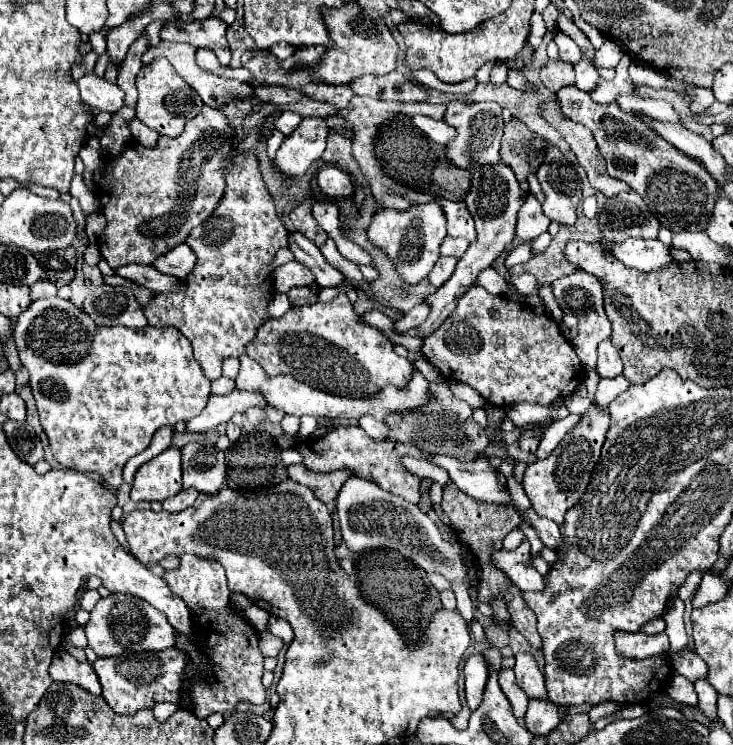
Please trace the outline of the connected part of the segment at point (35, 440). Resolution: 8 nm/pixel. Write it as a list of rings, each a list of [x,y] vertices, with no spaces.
[[[8,420],[4,424],[4,434],[16,456],[20,456],[20,460],[24,460],[26,464],[34,466],[38,460],[44,460],[44,448],[40,436],[28,422],[16,424],[14,420]]]

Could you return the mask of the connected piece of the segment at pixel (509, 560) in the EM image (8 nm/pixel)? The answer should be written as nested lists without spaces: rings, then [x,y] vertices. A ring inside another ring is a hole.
[[[524,540],[516,550],[496,550],[492,552],[492,562],[498,570],[502,570],[514,586],[520,590],[540,592],[544,588],[542,576],[530,564],[530,542]]]

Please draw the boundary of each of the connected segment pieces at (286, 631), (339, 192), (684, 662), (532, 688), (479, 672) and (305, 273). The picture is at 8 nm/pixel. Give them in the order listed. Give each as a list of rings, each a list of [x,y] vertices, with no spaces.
[[[270,616],[270,622],[268,622],[268,626],[266,626],[266,628],[269,632],[272,632],[274,636],[282,638],[286,644],[290,644],[290,642],[292,642],[292,638],[294,638],[292,626],[290,626],[286,620],[282,620],[282,618]]]
[[[324,166],[320,172],[318,172],[318,188],[322,194],[326,196],[336,196],[336,198],[342,198],[342,196],[350,196],[350,188],[352,188],[352,180],[346,172],[342,172],[340,168],[336,166]]]
[[[684,648],[680,656],[674,652],[668,652],[668,658],[672,660],[670,662],[672,672],[686,676],[690,682],[696,682],[708,676],[708,664],[698,654],[690,652],[688,648]]]
[[[518,652],[516,654],[514,672],[516,672],[516,680],[518,680],[520,688],[530,698],[546,698],[546,692],[544,692],[544,688],[546,688],[544,686],[544,676],[542,676],[536,660],[530,654],[524,654],[524,652]]]
[[[474,654],[464,664],[464,680],[466,680],[466,700],[470,710],[476,710],[482,702],[484,688],[488,682],[488,664],[482,654]]]
[[[292,260],[288,264],[282,264],[274,270],[272,274],[274,280],[274,290],[288,294],[288,290],[296,288],[296,286],[306,286],[314,282],[312,270],[308,270],[304,264],[300,264],[298,260]]]

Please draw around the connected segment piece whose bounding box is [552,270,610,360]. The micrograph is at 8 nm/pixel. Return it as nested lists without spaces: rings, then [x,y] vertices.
[[[576,270],[570,276],[562,276],[558,280],[554,280],[552,284],[552,292],[560,304],[560,308],[566,314],[574,314],[580,318],[578,324],[578,338],[574,338],[574,350],[578,354],[580,360],[596,360],[596,348],[602,340],[610,338],[610,320],[604,312],[604,304],[602,304],[602,286],[596,280],[596,276],[584,272],[584,270]]]

